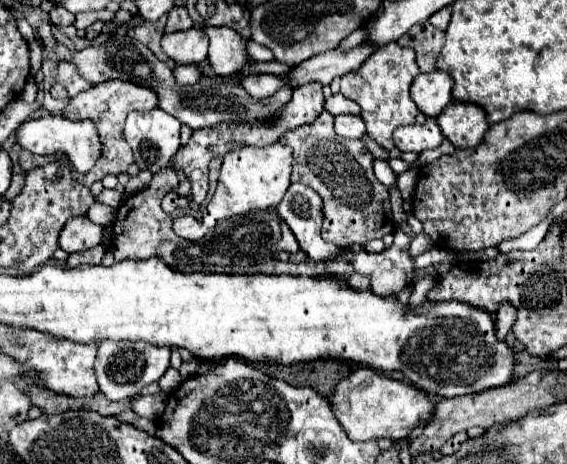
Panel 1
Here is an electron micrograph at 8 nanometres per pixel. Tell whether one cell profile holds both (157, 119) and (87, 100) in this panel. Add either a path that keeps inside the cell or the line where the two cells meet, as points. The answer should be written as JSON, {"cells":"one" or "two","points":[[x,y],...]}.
{"cells":"two","points":[[135,162],[132,148],[124,139],[122,133],[126,117],[131,112],[137,112],[137,110],[151,111],[152,109],[157,108]]}

